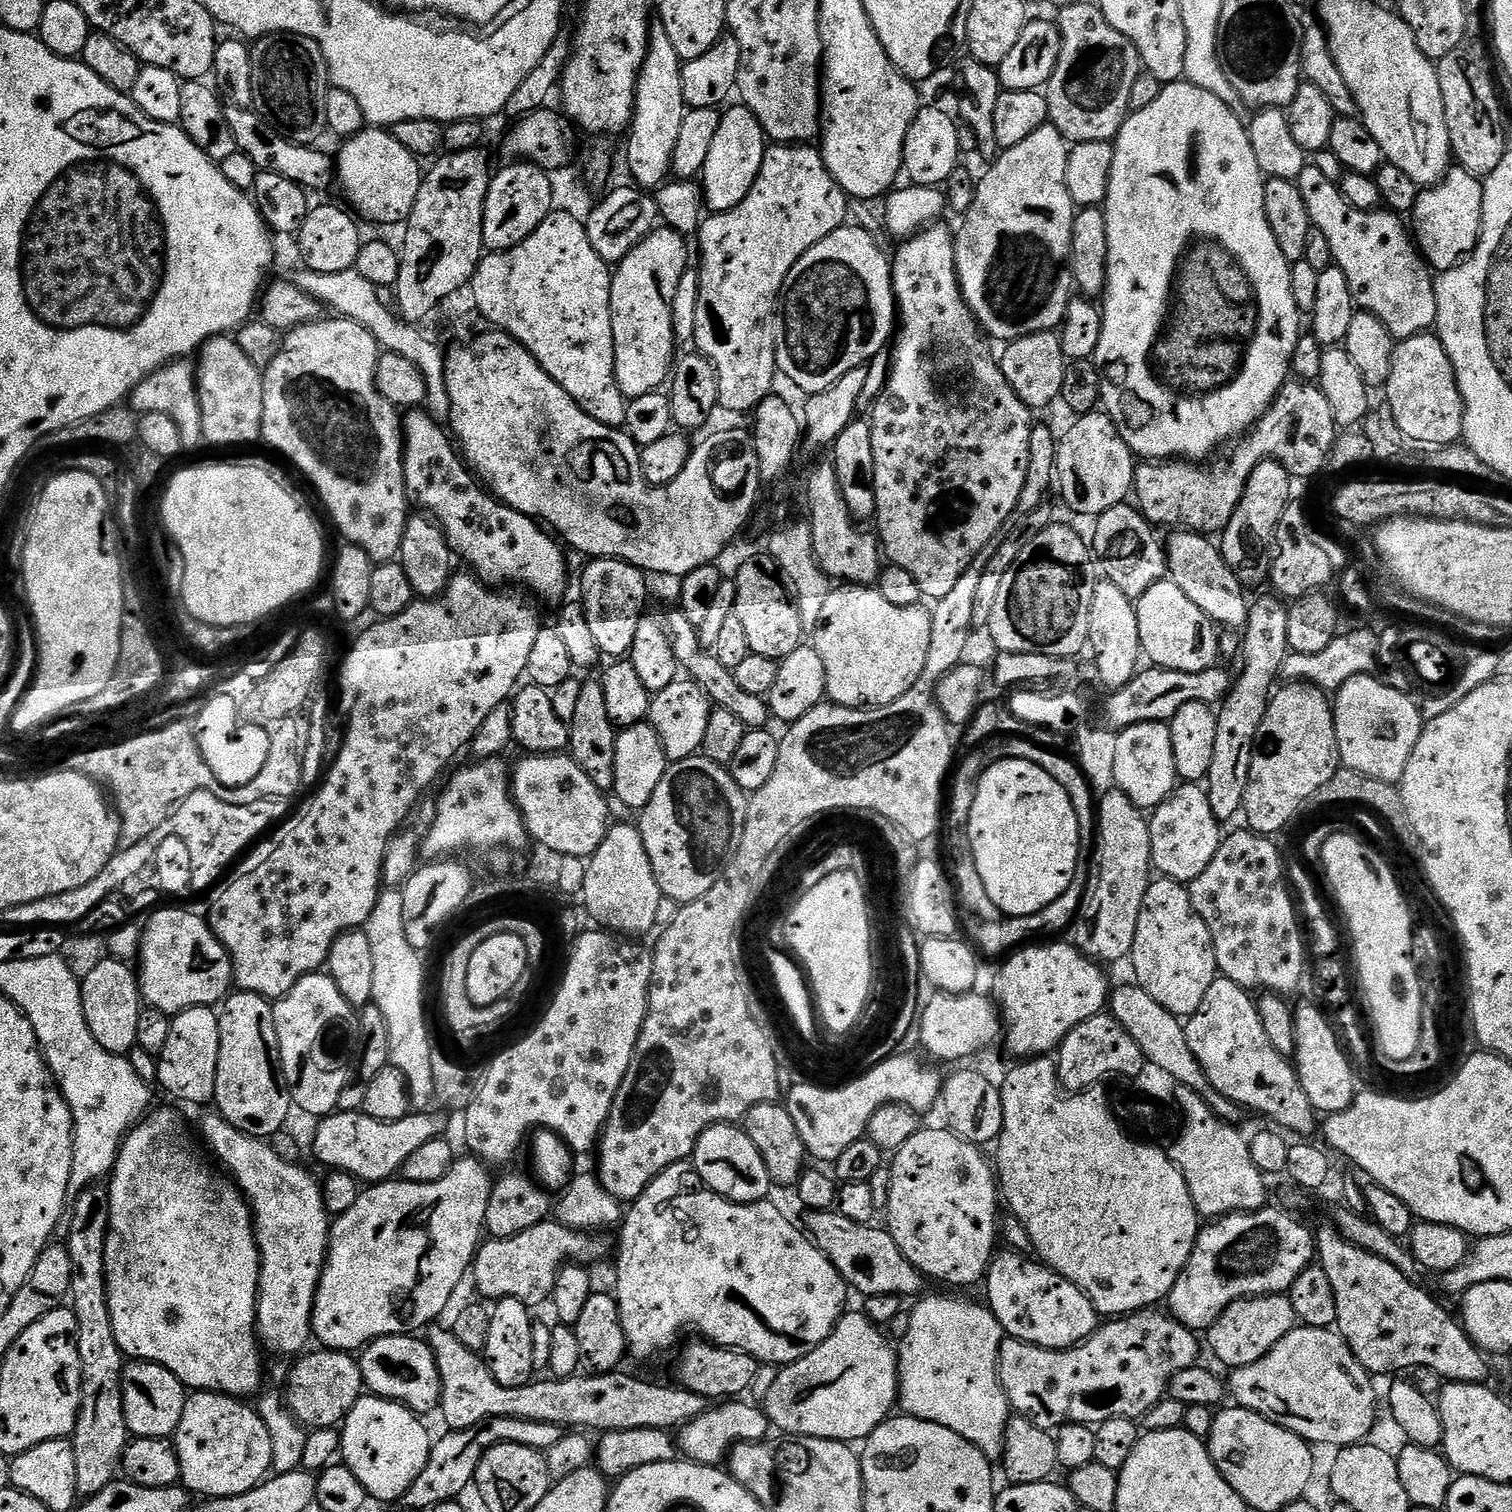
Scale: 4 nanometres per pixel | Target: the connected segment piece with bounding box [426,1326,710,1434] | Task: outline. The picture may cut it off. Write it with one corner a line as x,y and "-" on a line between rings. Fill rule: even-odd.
432,1326
427,1329
426,1343
432,1348
440,1375
438,1412
439,1415
444,1415
447,1427
454,1432
466,1430
490,1418
550,1422
568,1430
597,1428
597,1433
600,1434
643,1428
679,1430
710,1407
705,1396
694,1390
683,1386
671,1388
668,1384
651,1384
648,1380
627,1376
624,1370
537,1379
533,1383
513,1388
502,1386
502,1382
498,1382
494,1374
490,1374
488,1363
481,1353
462,1346
462,1342
458,1342
451,1330
440,1327

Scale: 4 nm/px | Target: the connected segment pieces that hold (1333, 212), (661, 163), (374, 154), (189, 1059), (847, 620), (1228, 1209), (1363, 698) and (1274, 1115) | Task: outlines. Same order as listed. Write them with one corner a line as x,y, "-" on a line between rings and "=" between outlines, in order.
1311,166
1304,168
1294,183
1302,194
1302,202
1306,202
1306,214
1310,214
1313,228
1326,234
1326,242
1330,242
1330,254
1335,267
1346,274
1346,282
1350,282
1350,294
1357,309
1374,314
1390,330
1393,341
1399,342
1411,336
1425,335
1436,323
1436,281
1433,269
1423,259
1414,243
1409,225
1404,224
1399,215
1391,210
1367,212
1358,210
1346,202
1340,192
1339,184
1330,182
1322,170
=
653,23
648,34
648,53
642,62
642,70
636,83
636,109
632,111
632,123
626,136
630,172
641,189
659,189
669,179
674,145
682,130
685,111
680,55
666,35
666,26
=
365,126
356,136
345,139
340,148
340,157
334,160
334,176
338,181
338,188
344,191
344,196
349,200
351,211
357,217
365,216
376,224
398,224
403,225
408,215
414,208
415,199
418,196
419,186
422,181
421,161
398,138
392,136
391,131
380,126
=
215,1007
191,1008
172,1017
170,1034
162,1054
155,1061
160,1084
184,1104
208,1104
216,1099
220,1017
=
857,583
833,587
826,598
826,606
822,606
816,627
810,632
810,646
818,658
822,658
826,672
827,699
843,708
881,708
890,702
898,702
924,672
926,654
930,650
931,621
932,613
927,607
920,604
893,606
882,598
879,587
=
1177,1087
1176,1104
1180,1107
1180,1116
1184,1125
1180,1128
1180,1137
1170,1147
1170,1155
1174,1166
1186,1178
1186,1190
1190,1190
1190,1198
1194,1198
1196,1212
1202,1218
1219,1218
1229,1216
1232,1212
1256,1212
1265,1207
1268,1200
1268,1184
1263,1172
1254,1166
1254,1158
1250,1158
1249,1137
1239,1132
1235,1123
1218,1118
1210,1110
1210,1106
1194,1090
=
1355,676
1341,686
1334,696
1334,719
1336,737
1340,751
1340,763
1343,767
1354,770
1358,774
1366,774
1370,778
1378,778
1387,784
1396,784
1406,770
1406,762
1410,762
1410,754
1414,754
1414,746
1418,746
1420,730
1426,721
1420,716
1420,705
1411,700
1407,691
1399,692
1386,686
1376,676
=
1218,978
1206,990
1206,998
1202,998
1202,1006
1192,1016
1187,1017
1184,1024
1184,1033
1188,1039
1190,1050
1194,1050
1194,1058
1202,1066
1206,1078
1228,1100
1233,1100
1245,1110
1253,1108
1256,1112
1261,1112
1264,1116
1269,1116
1273,1120
1273,1125
1287,1130
1289,1133
1297,1132
1297,1137
1308,1138
1312,1131
1318,1128
1318,1113
1312,1107
1310,1098
1306,1096
1306,1091
1300,1085
1295,1067
1270,1044
1270,1039
1266,1036
1256,1009
1256,1000
1242,986
1238,986
1229,980

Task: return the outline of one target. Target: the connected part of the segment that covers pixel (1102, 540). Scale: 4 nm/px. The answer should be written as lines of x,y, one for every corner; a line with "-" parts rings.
1125,502
1095,517
1096,529
1090,536
1090,547
1098,561
1103,579
1114,582
1126,598
1133,602
1142,598
1154,582
1168,576
1168,554
1162,540
1156,537
1157,529
1149,524
1139,507

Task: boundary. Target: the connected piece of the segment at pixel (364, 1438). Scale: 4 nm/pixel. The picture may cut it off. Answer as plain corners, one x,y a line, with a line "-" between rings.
371,1394
361,1396
344,1417
339,1449
342,1453
343,1463
354,1474
354,1478
358,1478
358,1482
362,1482
362,1486
368,1491
368,1495
373,1501
399,1501
400,1497
406,1494
406,1490
410,1490
414,1478
418,1478
418,1474
422,1474
432,1453
434,1440
433,1437
428,1437
428,1428
420,1420
423,1419
417,1413
411,1412
404,1404
396,1404
392,1400
384,1400
380,1396

